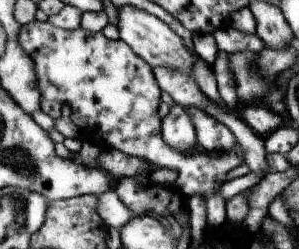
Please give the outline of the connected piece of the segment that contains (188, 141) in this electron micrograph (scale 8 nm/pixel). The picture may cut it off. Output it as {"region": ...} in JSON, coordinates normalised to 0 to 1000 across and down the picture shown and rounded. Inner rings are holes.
{"region":[[[579,422],[545,478],[542,542],[582,594],[622,614],[666,598],[662,546],[625,434]]]}

